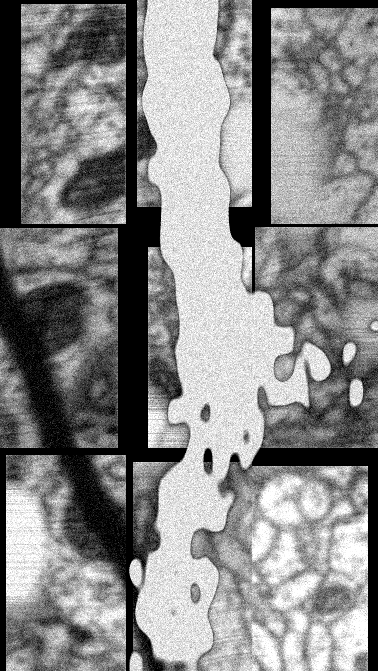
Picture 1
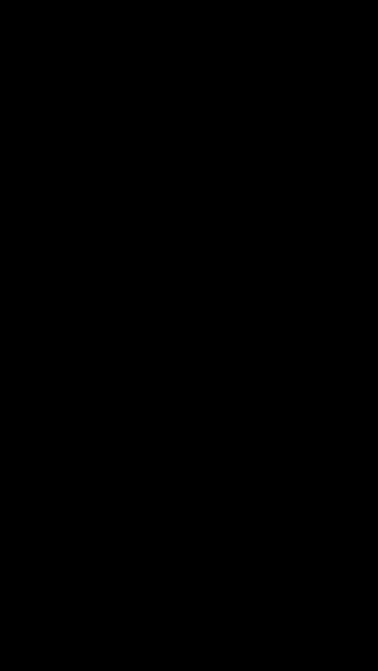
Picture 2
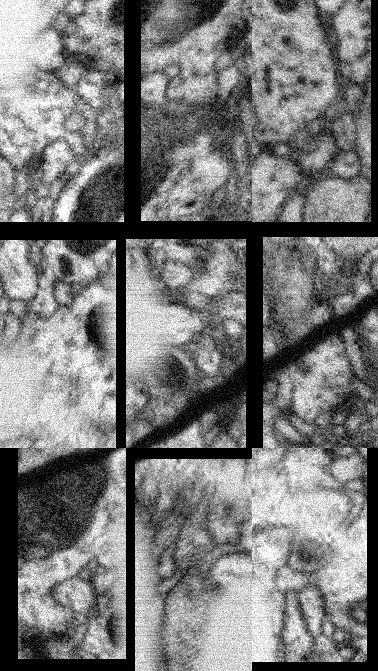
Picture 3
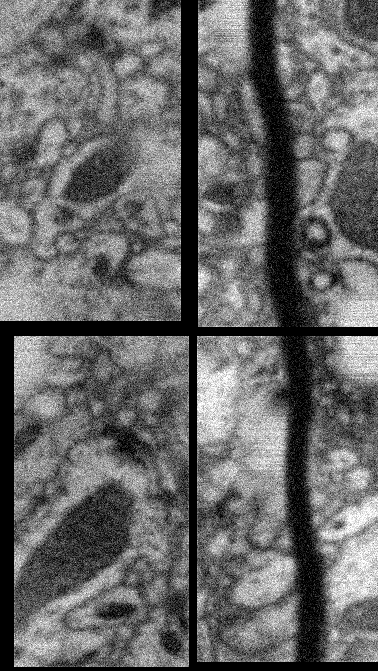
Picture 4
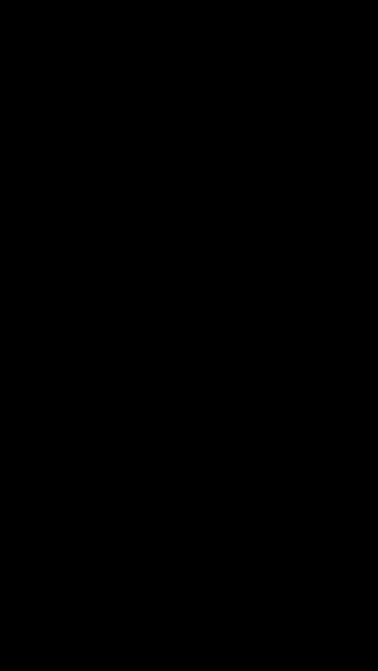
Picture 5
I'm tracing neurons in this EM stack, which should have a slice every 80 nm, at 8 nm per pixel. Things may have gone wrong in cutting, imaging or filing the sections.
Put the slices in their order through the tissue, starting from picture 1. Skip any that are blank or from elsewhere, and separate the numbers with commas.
1, 3, 4

